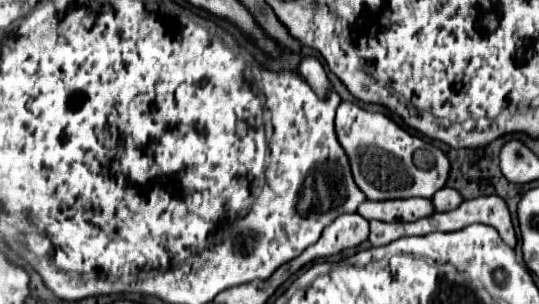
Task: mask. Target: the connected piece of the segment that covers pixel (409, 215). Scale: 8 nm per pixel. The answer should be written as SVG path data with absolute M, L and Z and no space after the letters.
M410 197L410 199L388 199L388 201L364 201L358 207L364 219L378 221L414 221L434 213L430 199Z

